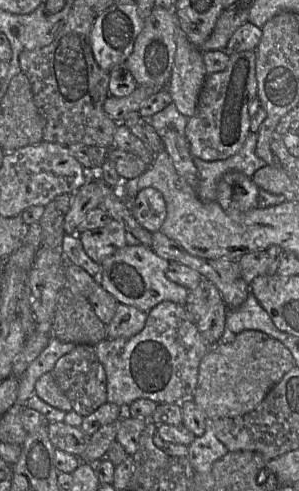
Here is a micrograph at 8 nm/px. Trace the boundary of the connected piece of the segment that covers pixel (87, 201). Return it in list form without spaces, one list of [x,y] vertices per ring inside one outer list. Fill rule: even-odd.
[[[98,179],[88,180],[80,189],[70,194],[70,208],[64,218],[65,234],[76,234],[77,228],[86,217],[87,213],[98,208],[103,198],[113,192],[113,188],[107,186]]]

